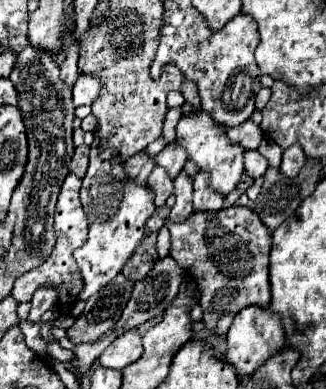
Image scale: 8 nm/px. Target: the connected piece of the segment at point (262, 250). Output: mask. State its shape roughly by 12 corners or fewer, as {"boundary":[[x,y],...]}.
{"boundary":[[244,206],[166,222],[170,256],[226,336],[270,304],[270,230]]}

